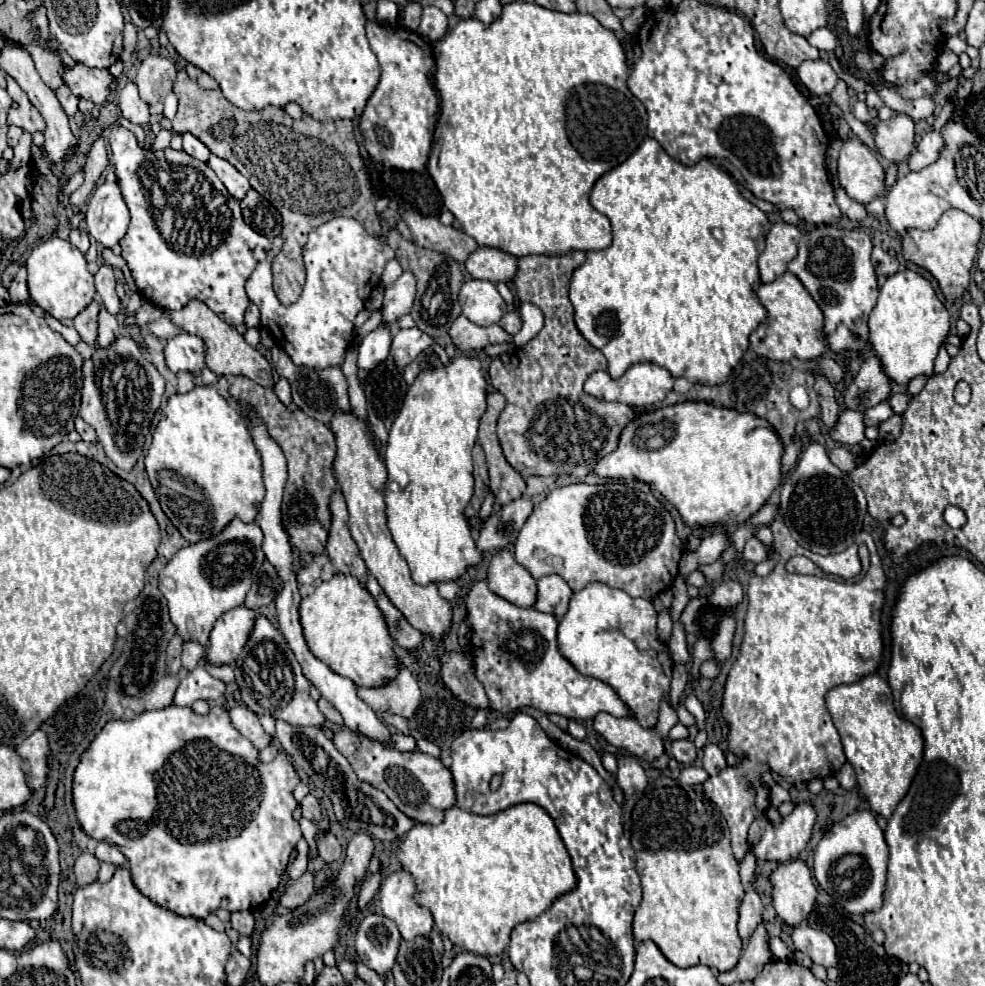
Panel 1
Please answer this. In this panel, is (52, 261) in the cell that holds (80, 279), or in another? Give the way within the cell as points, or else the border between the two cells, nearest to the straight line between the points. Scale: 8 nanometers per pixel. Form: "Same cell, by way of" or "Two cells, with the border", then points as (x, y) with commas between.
Same cell, by way of (71, 265)

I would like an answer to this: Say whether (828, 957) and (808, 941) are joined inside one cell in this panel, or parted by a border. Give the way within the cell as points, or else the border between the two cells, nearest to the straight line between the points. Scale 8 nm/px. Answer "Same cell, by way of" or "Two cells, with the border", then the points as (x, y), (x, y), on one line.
Same cell, by way of (822, 946), (806, 932), (804, 941)

